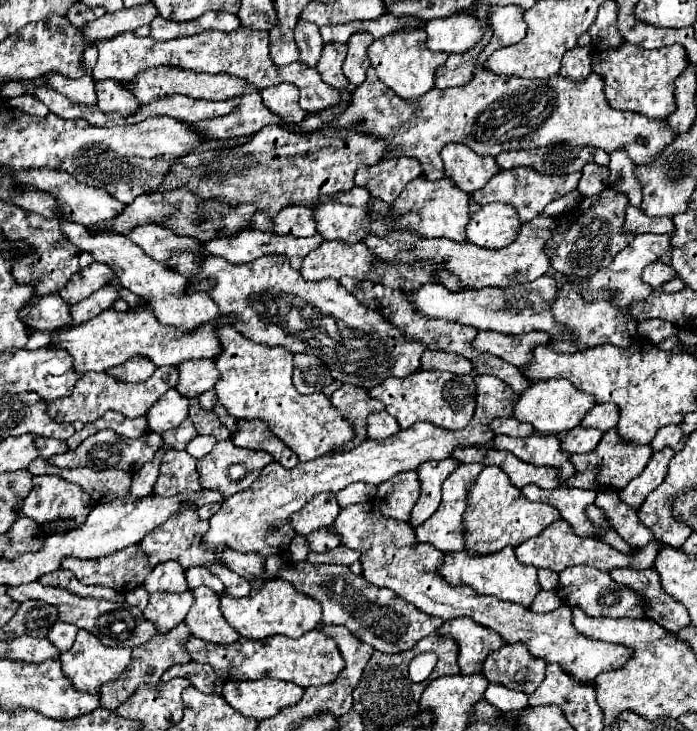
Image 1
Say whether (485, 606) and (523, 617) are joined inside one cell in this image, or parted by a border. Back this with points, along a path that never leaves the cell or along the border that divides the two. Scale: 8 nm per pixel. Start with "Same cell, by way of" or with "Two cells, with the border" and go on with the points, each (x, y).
Same cell, by way of (504, 616)

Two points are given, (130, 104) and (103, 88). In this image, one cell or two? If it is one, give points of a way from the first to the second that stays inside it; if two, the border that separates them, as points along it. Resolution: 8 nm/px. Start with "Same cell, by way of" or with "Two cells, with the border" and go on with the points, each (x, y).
Same cell, by way of (117, 94)

